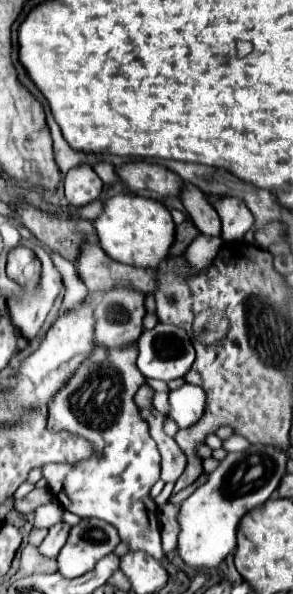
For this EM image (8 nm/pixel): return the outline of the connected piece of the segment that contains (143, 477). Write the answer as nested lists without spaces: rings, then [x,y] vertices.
[[[95,346],[93,354],[89,356],[89,362],[81,366],[77,372],[77,378],[69,380],[69,386],[57,394],[53,400],[53,406],[49,406],[49,422],[47,428],[51,432],[73,432],[89,438],[99,452],[99,456],[93,456],[79,464],[45,464],[43,478],[47,480],[51,492],[57,496],[61,506],[81,518],[101,518],[117,528],[121,540],[129,546],[131,552],[143,550],[149,556],[153,556],[157,562],[165,564],[165,554],[161,550],[161,536],[159,536],[159,524],[157,524],[157,506],[151,500],[149,492],[151,486],[159,480],[161,470],[161,456],[157,450],[155,440],[149,436],[149,426],[145,420],[141,420],[139,410],[133,402],[135,392],[143,384],[145,376],[137,370],[137,348],[133,350],[105,350],[103,346]]]

